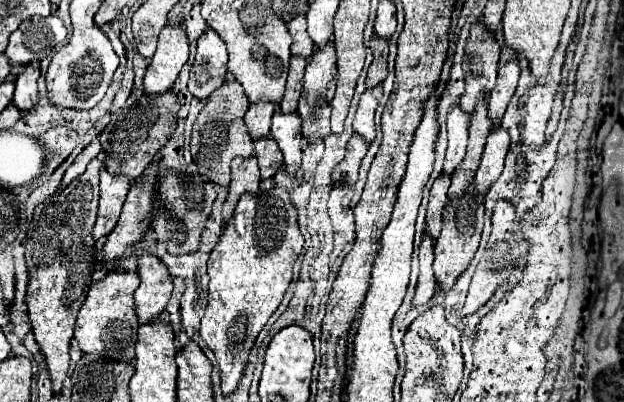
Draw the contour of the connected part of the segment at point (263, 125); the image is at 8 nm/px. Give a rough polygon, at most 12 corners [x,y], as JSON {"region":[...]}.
{"region":[[250,105],[244,123],[252,139],[270,135],[272,105]]}

